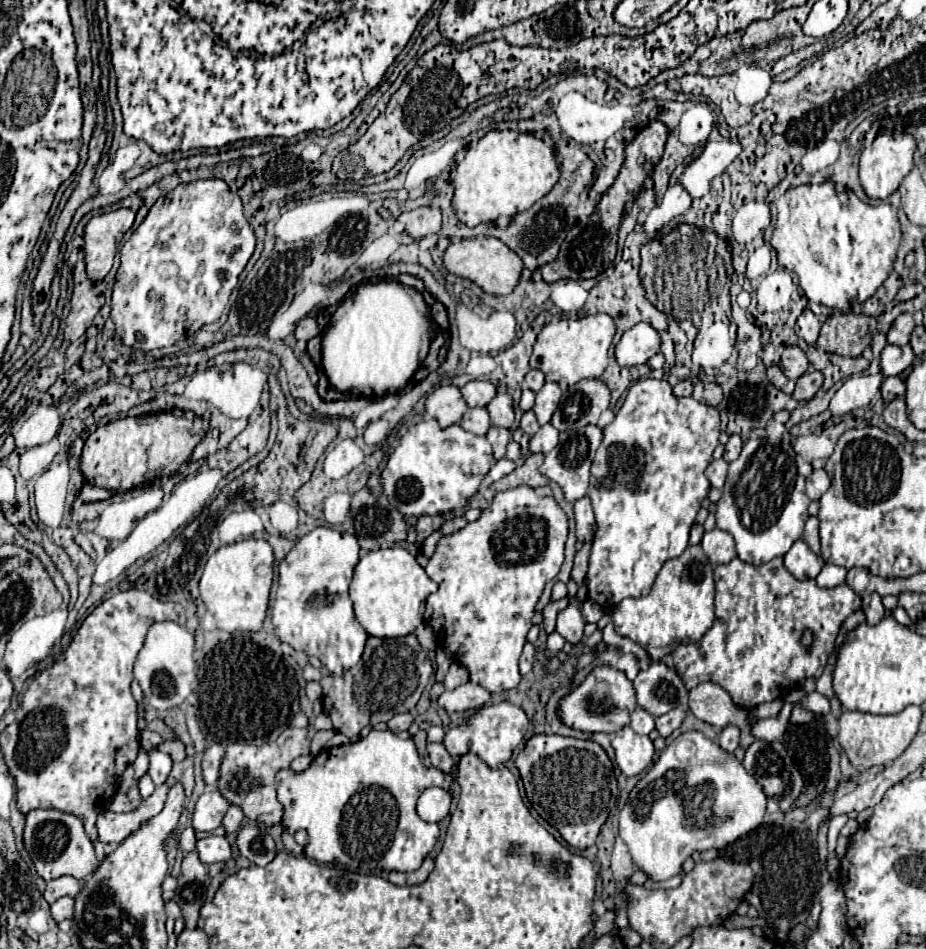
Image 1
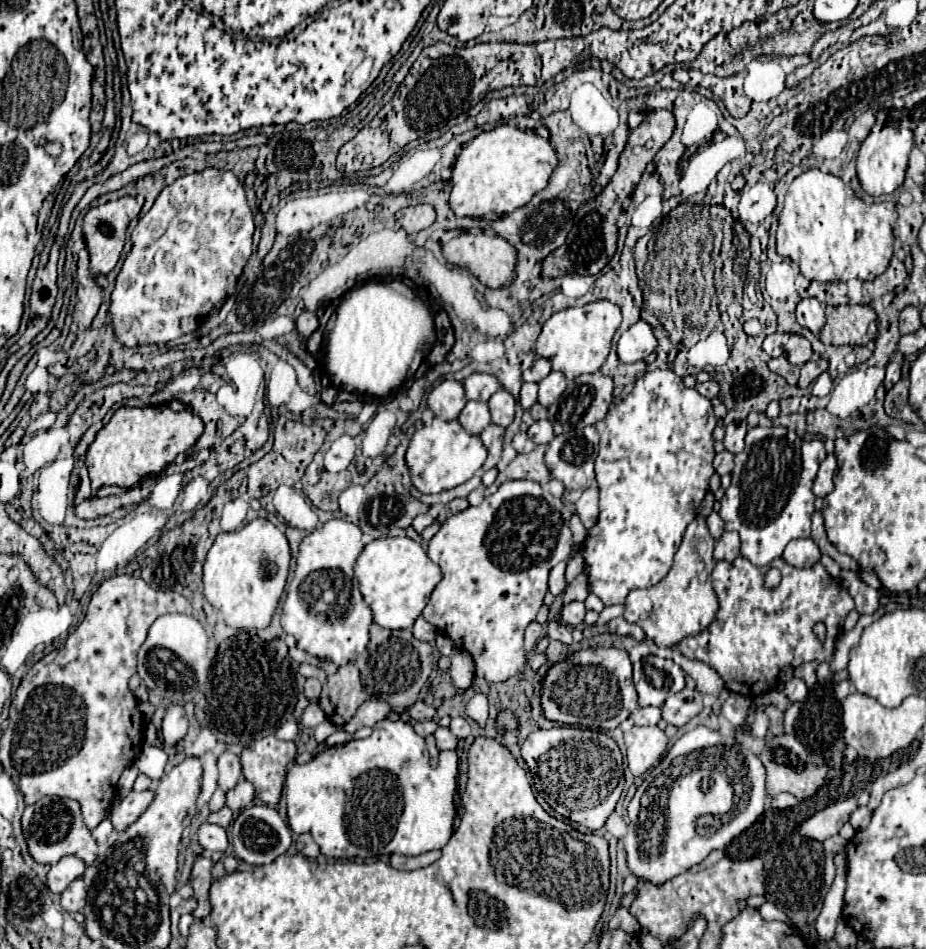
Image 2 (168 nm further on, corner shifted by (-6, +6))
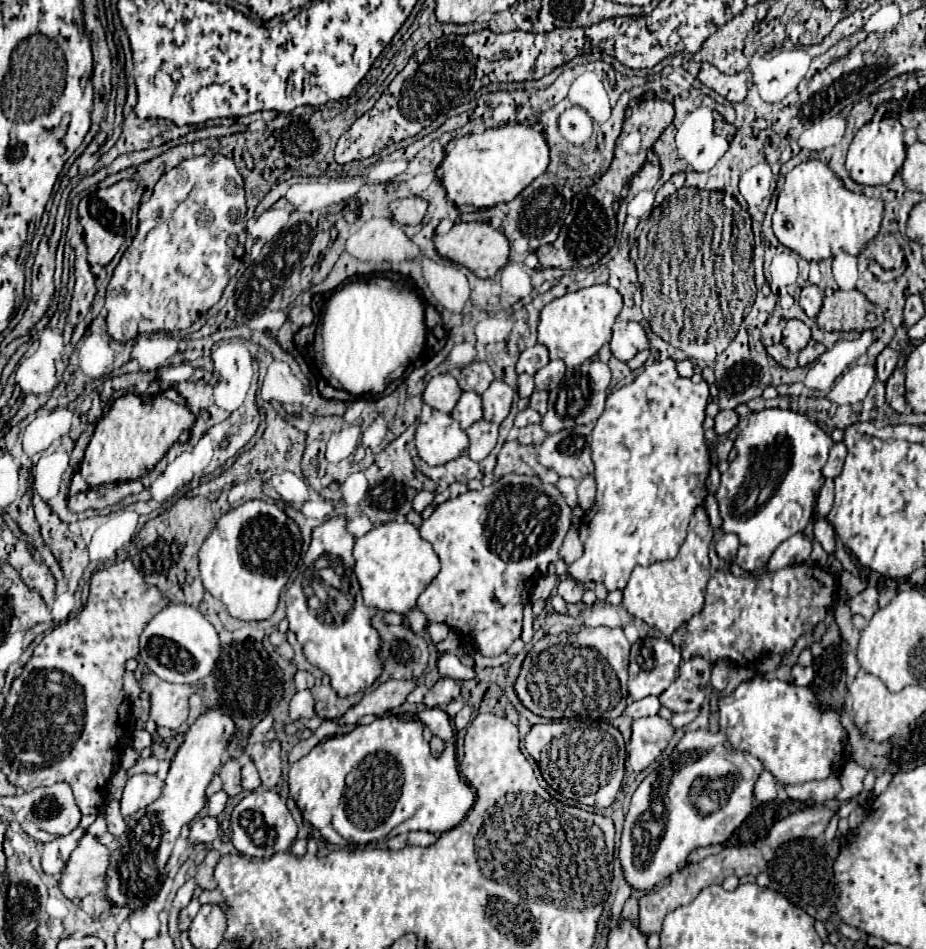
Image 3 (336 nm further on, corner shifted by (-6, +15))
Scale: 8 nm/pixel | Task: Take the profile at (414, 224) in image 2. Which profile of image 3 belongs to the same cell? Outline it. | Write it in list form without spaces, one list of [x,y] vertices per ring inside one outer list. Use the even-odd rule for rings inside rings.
[[[411,196],[411,198],[403,198],[403,200],[393,200],[389,204],[389,210],[393,214],[393,220],[397,220],[399,224],[417,226],[417,224],[421,224],[423,216],[427,214],[427,202],[423,198]]]

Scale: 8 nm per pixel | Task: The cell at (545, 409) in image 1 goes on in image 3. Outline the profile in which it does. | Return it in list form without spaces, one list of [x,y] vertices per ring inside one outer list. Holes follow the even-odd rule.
[[[551,360],[545,368],[541,368],[535,374],[535,388],[537,390],[551,390],[561,382],[563,376],[565,376],[563,360]]]

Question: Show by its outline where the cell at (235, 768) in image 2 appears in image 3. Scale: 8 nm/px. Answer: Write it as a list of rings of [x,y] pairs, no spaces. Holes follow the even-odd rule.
[[[229,758],[229,760],[223,764],[221,772],[219,772],[219,776],[221,776],[221,780],[223,780],[223,790],[225,790],[229,796],[235,796],[235,794],[241,792],[239,772],[241,772],[241,766],[239,766],[239,762],[237,762],[235,758]]]

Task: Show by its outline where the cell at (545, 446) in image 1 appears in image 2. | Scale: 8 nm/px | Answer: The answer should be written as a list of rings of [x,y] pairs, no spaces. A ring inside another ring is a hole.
[[[545,419],[545,421],[535,421],[529,429],[527,429],[527,435],[539,445],[539,443],[549,443],[553,439],[553,427],[551,423]]]

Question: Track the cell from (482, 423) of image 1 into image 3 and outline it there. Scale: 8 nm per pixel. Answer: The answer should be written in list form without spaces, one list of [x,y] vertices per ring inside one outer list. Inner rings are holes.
[[[463,392],[457,406],[453,408],[451,416],[455,420],[459,420],[461,428],[469,428],[471,424],[475,424],[477,420],[483,418],[483,402],[481,402],[481,396],[475,394],[475,392]]]

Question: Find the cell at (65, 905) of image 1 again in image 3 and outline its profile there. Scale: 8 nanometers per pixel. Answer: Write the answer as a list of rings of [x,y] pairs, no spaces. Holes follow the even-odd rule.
[[[85,834],[75,852],[71,854],[67,868],[61,874],[61,892],[73,902],[83,900],[87,894],[103,892],[107,856],[109,850],[103,844],[99,844],[95,836]]]

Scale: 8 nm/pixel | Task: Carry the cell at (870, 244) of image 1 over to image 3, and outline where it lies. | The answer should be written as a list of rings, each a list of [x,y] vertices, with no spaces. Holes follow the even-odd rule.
[[[807,160],[785,176],[785,186],[777,198],[773,230],[777,240],[797,252],[807,262],[821,262],[839,252],[859,256],[879,234],[883,220],[883,200],[867,198],[845,188],[841,178],[821,160]]]

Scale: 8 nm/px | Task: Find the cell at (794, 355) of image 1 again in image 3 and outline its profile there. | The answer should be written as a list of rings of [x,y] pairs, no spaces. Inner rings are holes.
[[[787,320],[783,330],[783,346],[791,352],[801,352],[811,340],[811,330],[801,320]]]

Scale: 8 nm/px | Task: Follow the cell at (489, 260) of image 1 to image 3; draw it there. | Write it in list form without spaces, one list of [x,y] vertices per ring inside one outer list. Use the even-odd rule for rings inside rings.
[[[459,222],[455,224],[447,234],[435,236],[435,248],[439,256],[449,258],[465,268],[469,268],[479,278],[491,278],[495,276],[509,258],[509,240],[503,236],[503,232],[491,228],[487,222]]]

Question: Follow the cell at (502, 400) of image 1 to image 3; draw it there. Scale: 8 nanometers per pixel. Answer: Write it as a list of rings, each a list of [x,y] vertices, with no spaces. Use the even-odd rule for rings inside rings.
[[[495,380],[491,384],[491,388],[487,388],[487,392],[483,392],[483,412],[485,412],[485,420],[501,424],[511,410],[511,402],[513,402],[515,390],[511,386],[507,386],[503,380]]]

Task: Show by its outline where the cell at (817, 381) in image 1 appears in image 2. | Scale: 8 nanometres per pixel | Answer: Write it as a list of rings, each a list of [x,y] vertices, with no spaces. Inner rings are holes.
[[[819,357],[817,361],[807,361],[807,363],[801,367],[799,387],[801,387],[801,389],[809,387],[809,383],[811,383],[811,381],[815,381],[823,371],[827,371],[827,367],[829,367],[827,359],[821,359],[821,357]]]

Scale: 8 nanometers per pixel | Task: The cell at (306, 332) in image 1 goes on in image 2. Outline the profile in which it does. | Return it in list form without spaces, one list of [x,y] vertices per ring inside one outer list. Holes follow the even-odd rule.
[[[303,311],[299,317],[297,317],[297,321],[295,321],[295,327],[297,327],[297,331],[299,331],[299,335],[303,335],[303,337],[309,337],[317,327],[319,327],[319,321],[317,321],[317,315],[313,315],[313,313],[309,313],[309,311]]]

